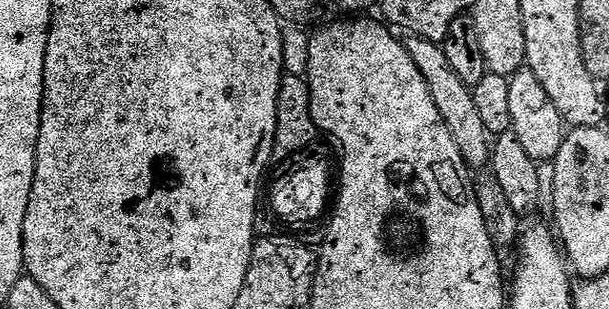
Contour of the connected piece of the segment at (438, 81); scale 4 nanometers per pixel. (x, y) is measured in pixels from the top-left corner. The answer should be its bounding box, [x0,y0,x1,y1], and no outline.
[402,36,491,167]

